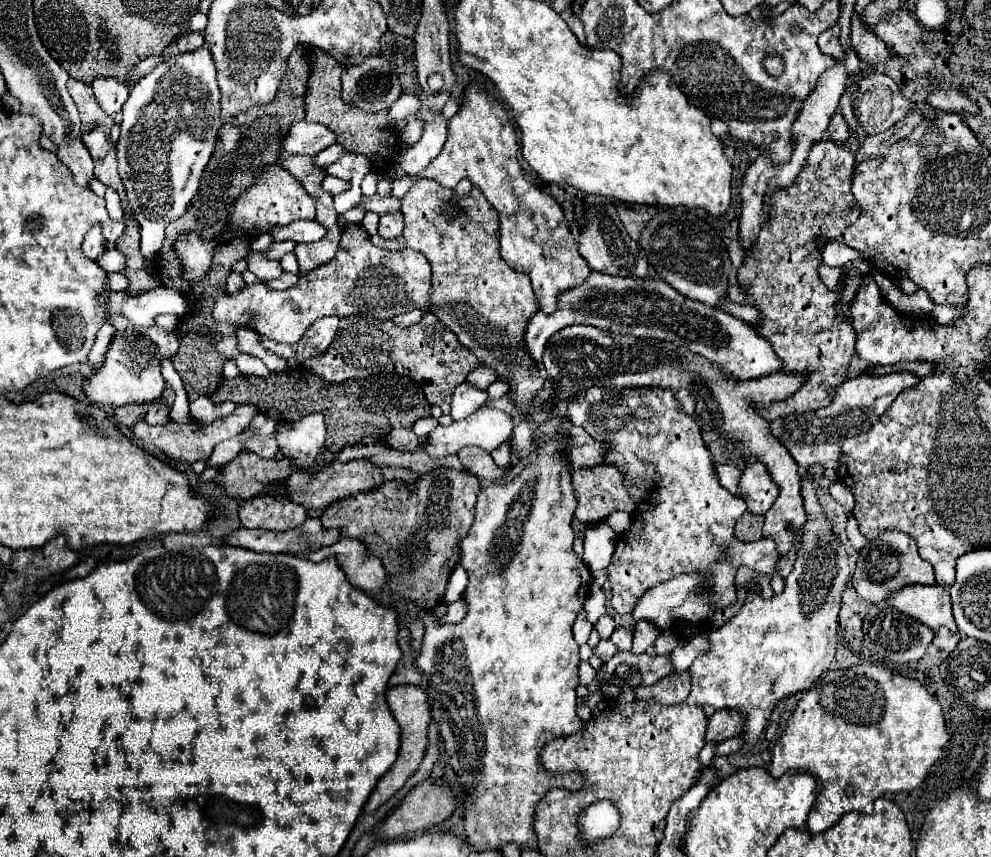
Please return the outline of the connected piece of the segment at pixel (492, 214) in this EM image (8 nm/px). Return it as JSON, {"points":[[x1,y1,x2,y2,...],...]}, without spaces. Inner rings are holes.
{"points":[[433,179,417,181,401,199,405,215,403,233,395,239,373,235,371,241,389,251,411,247,427,257,433,273,431,313,435,313,439,321,477,355,481,365,491,367,497,373,497,379,509,383,507,395,511,397,511,403,527,415,527,409,533,405,531,401,535,401,545,385,525,343,525,331,531,317,539,311,539,301,529,277,503,261,499,253,499,213,485,201,483,193,473,187,471,195,461,201,463,213,457,221,447,221,439,215,439,207,451,195,453,191]]}

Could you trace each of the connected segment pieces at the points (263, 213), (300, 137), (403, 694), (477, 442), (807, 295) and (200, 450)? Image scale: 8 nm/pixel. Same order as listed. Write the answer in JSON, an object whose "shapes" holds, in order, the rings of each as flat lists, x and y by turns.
{"shapes":[[[271,165,271,169,263,169,257,173,257,183,239,197,235,203,235,211,231,211,231,225,243,227,249,231,249,237,265,233,271,225,289,225,297,219,313,219,315,217,315,197,311,197,303,185,283,167]],[[299,121,291,127,291,133,287,133,287,141,283,143,283,151,289,155,317,155,319,151,327,149,337,141,337,135,321,125,321,123,309,123]],[[399,685,399,687,393,687,393,689,387,691,387,703,389,703,389,709,391,709,395,721,401,727,399,757,397,757,395,765,379,779,377,789,373,791,373,795,369,797,369,801,367,801,365,809,363,809,365,813,375,813,381,805,385,805,405,785,405,781,417,771,419,763,425,757,425,749,427,749,427,725,429,725,431,713,429,713,427,695,423,693,423,689,421,687,415,687,415,685]],[[483,407,483,409,477,409,471,417,463,419,463,421,453,421,449,427,441,427,437,425,435,431,432,431,428,435,427,446,425,452,434,459,442,459,449,454,458,453,458,449,465,446,475,446,485,449,485,451,493,451,497,449,503,441,509,441,513,433,513,419,499,411,499,409,491,409,491,407]],[[817,141,811,147,807,165,801,169,799,177,789,187,775,189,771,195,767,195,767,203,771,207,769,219,761,227,753,247,747,249,743,265,737,271,739,285,749,295,747,303,753,303,761,311,761,325,757,331,771,341,777,357,783,361,783,371,809,371,803,387,787,399,791,411,807,411,827,405,827,401,831,401,831,393,827,393,827,389,833,389,847,379,847,367,855,353,853,327,849,321,841,321,835,313,835,301,841,295,839,291,829,291,817,275,817,267,821,265,821,249,815,247,815,237,823,237,825,241,841,239,843,231,861,215,859,203,851,193,853,171,855,153,833,141]],[[237,405,237,409,227,415,225,419,217,419,209,425,179,425,179,423,165,423,165,425,147,425,147,423,139,423,133,427,133,435,135,435,135,443,139,447,163,447,163,455,171,461,183,461,183,463,195,463,195,461,205,461,211,455,211,449,225,439,231,439,235,435,241,433,243,427,247,427,253,417,259,411,255,409,255,405]]]}

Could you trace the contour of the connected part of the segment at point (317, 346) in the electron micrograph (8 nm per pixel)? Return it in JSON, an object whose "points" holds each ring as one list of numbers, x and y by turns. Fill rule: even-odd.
{"points":[[323,317,315,325,311,325,311,329,307,329,307,335,303,335,297,345,273,343,265,335,259,335,259,343,283,359,295,357,297,361,303,361,307,357,325,353,325,349,331,345,331,341,337,333,337,327,339,327,339,317]]}

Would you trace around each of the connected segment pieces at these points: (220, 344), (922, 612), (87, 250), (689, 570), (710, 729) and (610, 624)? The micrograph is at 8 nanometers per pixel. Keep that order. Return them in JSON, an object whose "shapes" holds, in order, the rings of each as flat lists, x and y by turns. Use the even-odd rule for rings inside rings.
{"shapes":[[[235,337,219,339,219,341,217,341,217,349,219,349,227,359,233,359,233,355,239,353,239,349,237,349,237,339,235,339]],[[943,585,903,587,899,593,891,597,889,603,933,631,937,631,939,627,949,627,953,633,957,631,951,613,951,597]],[[93,225,87,231,85,241,83,241,83,253,85,253,85,257,95,259,95,261,99,261,99,257,107,253,105,239,103,239,103,233,101,233,101,227,99,225]],[[591,389,583,401,569,401,567,417,573,425,581,425,595,441,609,445,605,463,615,465,623,473,623,485,633,501,637,505,653,503,649,511,641,511,637,507,631,513,631,525,623,535,619,535,611,565,607,567,611,583,611,607,617,613,629,613,635,601,647,589,677,575,707,575,707,581,711,583,711,605,715,611,723,611,725,607,737,603,735,576,739,567,749,567,761,577,769,578,775,594,784,590,784,579,777,571,779,555,775,543,769,537,753,543,743,543,735,537,735,523,747,505,741,497,731,495,725,487,721,487,713,467,711,451,705,447,699,427,689,417,679,415,675,409,675,397,671,397,671,393,663,389,635,389,635,393,607,393,607,389]],[[715,711,709,717,705,743,721,743,725,739,737,737,743,727,743,717,735,711]],[[601,615,599,621,595,623,595,629,597,629,597,633,599,633,601,639,609,639,611,633,613,633,613,629,615,629,615,621,609,615]]]}

